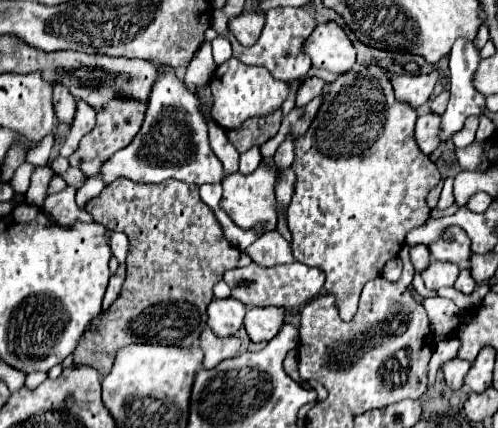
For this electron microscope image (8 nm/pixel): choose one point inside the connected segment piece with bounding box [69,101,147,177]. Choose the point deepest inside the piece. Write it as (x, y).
(116, 127)

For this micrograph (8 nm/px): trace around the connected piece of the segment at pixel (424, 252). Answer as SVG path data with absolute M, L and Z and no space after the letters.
M413 245L411 247L411 263L417 271L425 271L431 263L431 251L427 245Z

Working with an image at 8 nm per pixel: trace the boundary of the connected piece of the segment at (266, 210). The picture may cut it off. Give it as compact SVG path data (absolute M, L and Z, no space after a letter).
M263 159L261 165L249 173L231 173L223 179L223 197L219 207L233 219L235 225L249 229L255 223L265 223L271 229L275 229L277 225L277 211L275 211L275 195L273 195L273 185L275 185L275 177L277 177L277 169L273 159Z

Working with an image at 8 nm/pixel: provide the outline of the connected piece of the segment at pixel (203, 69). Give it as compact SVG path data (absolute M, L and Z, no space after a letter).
M203 43L197 53L193 55L187 71L185 71L185 85L189 85L195 93L199 89L205 89L215 73L217 65L213 61L213 55L211 55L211 45L209 43Z

